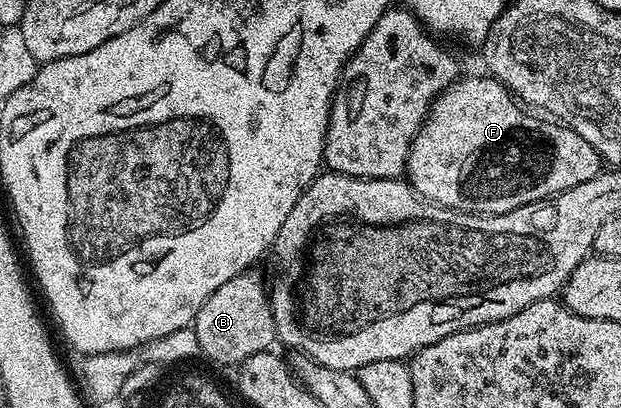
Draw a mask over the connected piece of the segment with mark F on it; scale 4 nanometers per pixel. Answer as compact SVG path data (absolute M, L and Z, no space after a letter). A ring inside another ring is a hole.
M489 74L481 75L463 75L461 78L455 80L454 83L448 85L435 98L434 105L430 108L430 115L426 117L426 121L422 124L422 129L418 131L416 138L412 142L410 153L406 159L405 175L408 177L408 183L423 198L431 200L434 204L456 210L457 212L472 212L484 216L495 216L496 214L504 214L508 210L516 210L520 206L531 204L537 200L548 200L551 196L560 194L564 190L572 190L572 186L580 186L580 182L588 182L588 178L596 178L596 174L603 171L604 161L602 157L598 155L596 149L588 146L588 142L584 142L584 138L580 138L580 134L576 134L573 130L563 126L561 123L551 122L549 119L527 110L501 82L495 80Z

